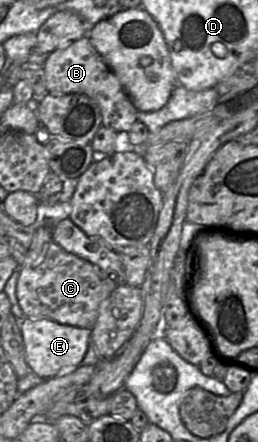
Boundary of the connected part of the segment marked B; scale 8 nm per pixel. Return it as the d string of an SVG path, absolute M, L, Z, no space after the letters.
M88 34L48 55L43 69L46 88L52 95L84 94L94 100L101 112L102 125L116 132L129 132L138 120L137 109L112 70L91 44Z

